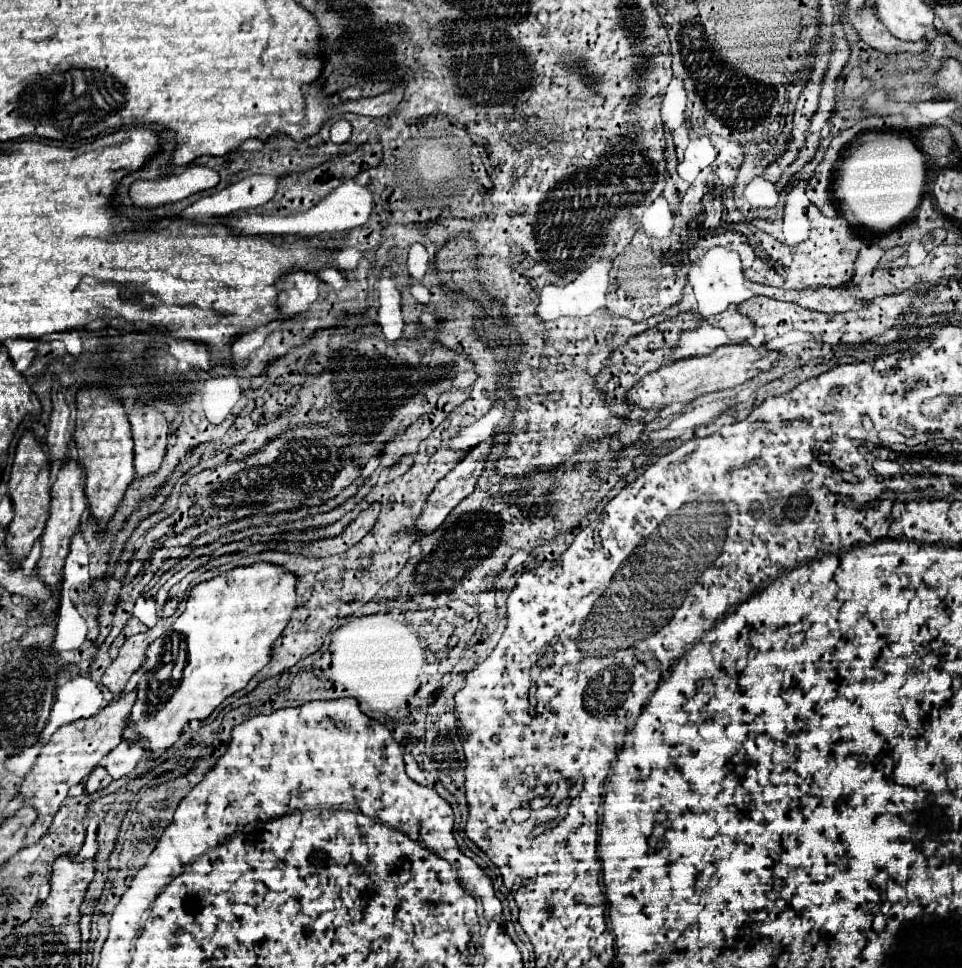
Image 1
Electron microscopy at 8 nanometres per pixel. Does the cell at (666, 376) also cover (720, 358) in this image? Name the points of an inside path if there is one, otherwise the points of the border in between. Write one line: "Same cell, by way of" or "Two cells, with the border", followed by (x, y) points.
Same cell, by way of (695, 367)

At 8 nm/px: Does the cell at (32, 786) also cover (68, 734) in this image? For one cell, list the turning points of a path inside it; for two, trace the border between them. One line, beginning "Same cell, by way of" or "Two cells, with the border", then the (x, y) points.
Same cell, by way of (64, 766)

